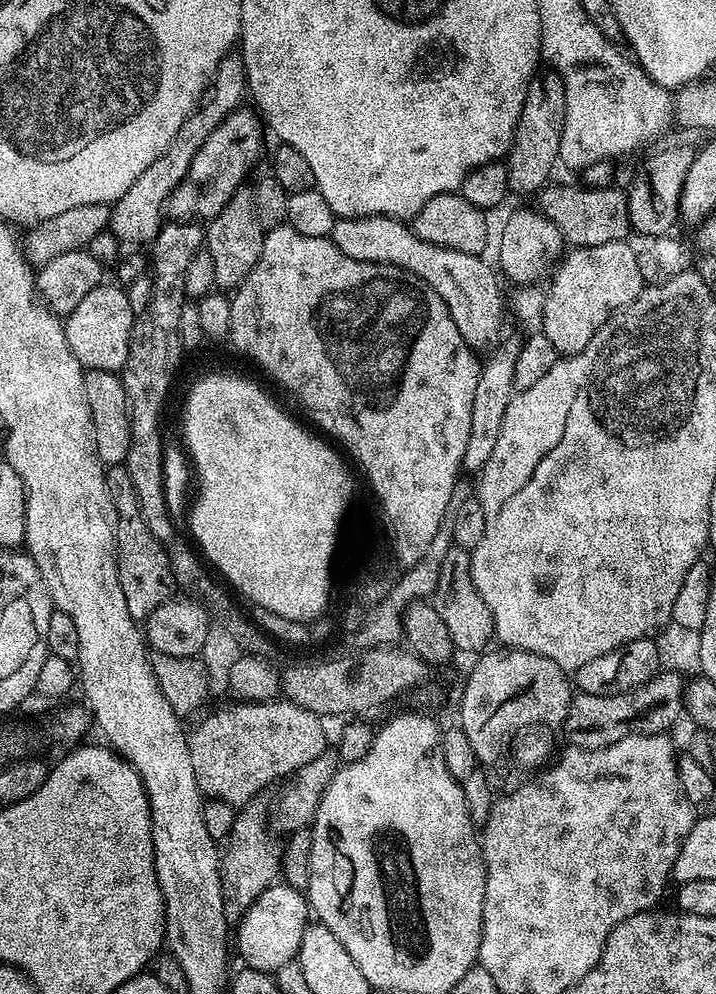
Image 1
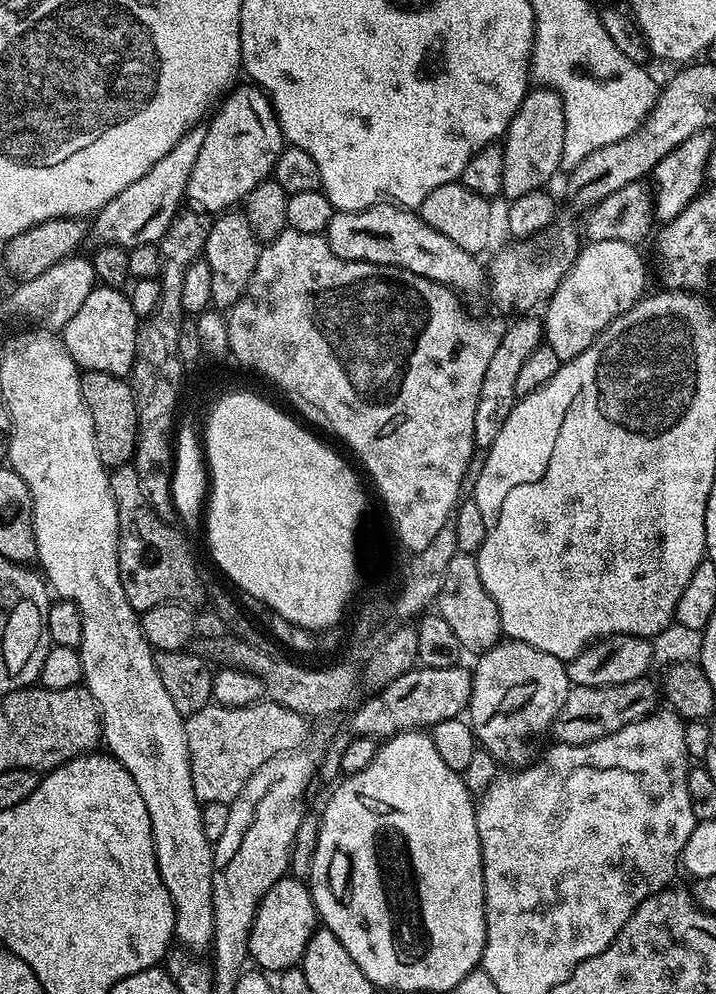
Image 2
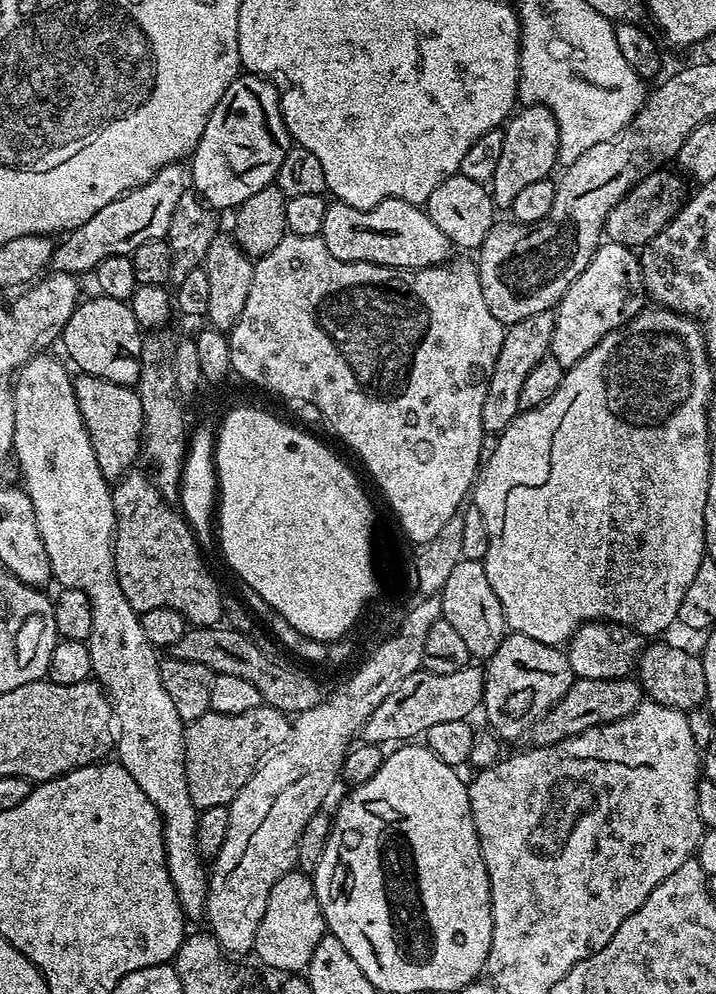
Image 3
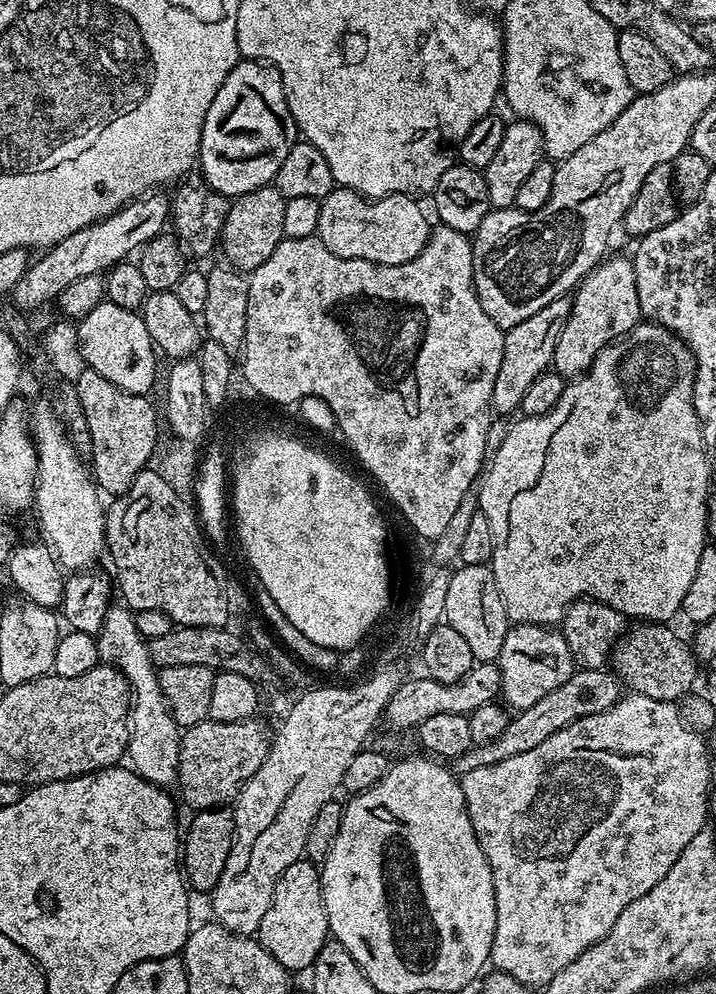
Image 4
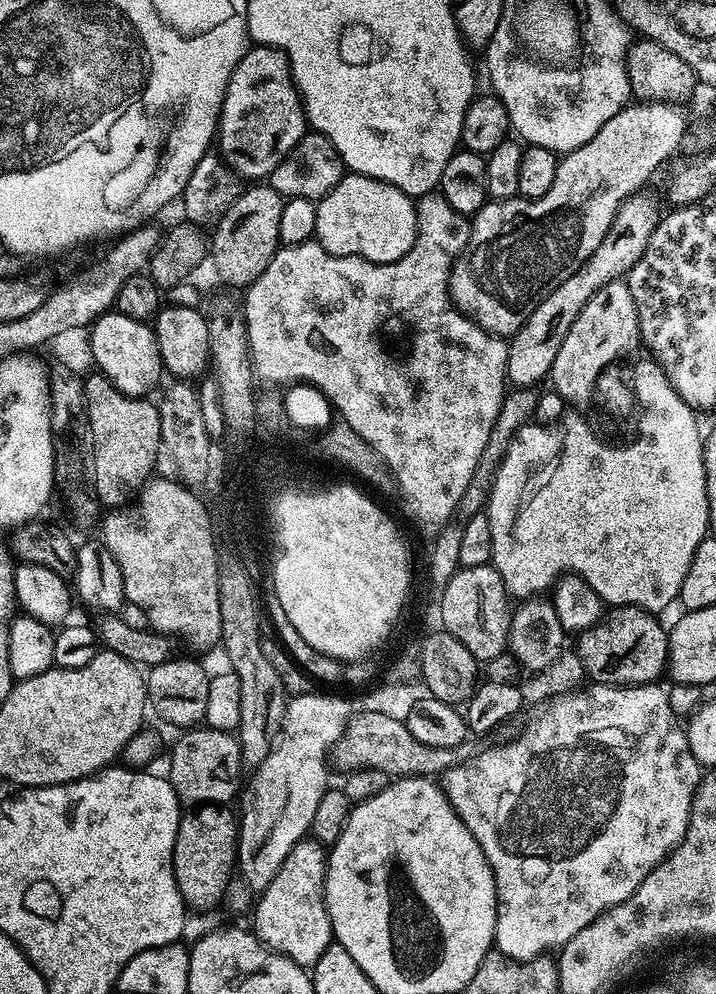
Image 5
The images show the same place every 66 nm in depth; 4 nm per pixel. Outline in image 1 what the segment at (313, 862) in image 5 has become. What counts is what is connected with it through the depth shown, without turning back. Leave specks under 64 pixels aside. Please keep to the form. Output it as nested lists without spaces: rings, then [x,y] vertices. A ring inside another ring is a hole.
[[[275,882],[262,890],[258,898],[239,919],[234,928],[234,948],[240,951],[249,968],[275,974],[286,962],[297,959],[302,946],[302,934],[310,922],[310,905],[305,893],[285,882]]]

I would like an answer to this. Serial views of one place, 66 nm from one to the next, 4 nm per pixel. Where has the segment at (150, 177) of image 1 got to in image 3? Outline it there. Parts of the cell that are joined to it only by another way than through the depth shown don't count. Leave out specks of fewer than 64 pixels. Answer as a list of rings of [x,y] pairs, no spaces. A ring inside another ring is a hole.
[[[177,162],[158,170],[150,182],[132,188],[123,196],[114,196],[110,202],[106,202],[106,206],[102,206],[102,210],[89,214],[78,227],[61,239],[64,240],[61,244],[59,241],[55,245],[51,267],[57,272],[69,272],[80,278],[83,272],[95,273],[102,258],[127,256],[138,250],[142,242],[165,239],[170,230],[170,218],[174,218],[174,206],[178,206],[178,198],[182,198],[189,184],[185,165]]]

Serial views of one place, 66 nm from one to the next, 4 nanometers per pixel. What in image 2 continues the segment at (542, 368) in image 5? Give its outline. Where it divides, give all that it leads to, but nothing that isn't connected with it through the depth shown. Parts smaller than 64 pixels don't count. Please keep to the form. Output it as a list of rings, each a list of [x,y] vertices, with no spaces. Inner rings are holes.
[[[524,314],[513,324],[509,323],[504,329],[502,338],[498,342],[498,350],[490,357],[490,366],[486,366],[486,374],[482,377],[482,394],[478,398],[478,410],[474,410],[474,442],[477,449],[487,450],[501,433],[511,408],[518,399],[514,385],[517,382],[521,367],[534,354],[534,350],[544,338],[544,326],[535,315]]]

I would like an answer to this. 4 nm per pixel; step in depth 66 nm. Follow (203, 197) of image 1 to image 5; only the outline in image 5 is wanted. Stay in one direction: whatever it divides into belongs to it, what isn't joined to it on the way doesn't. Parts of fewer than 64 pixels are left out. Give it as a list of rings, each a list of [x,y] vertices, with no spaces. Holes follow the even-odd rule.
[[[257,44],[247,49],[227,83],[217,117],[216,146],[225,167],[242,180],[265,179],[307,130],[304,107],[284,52]]]

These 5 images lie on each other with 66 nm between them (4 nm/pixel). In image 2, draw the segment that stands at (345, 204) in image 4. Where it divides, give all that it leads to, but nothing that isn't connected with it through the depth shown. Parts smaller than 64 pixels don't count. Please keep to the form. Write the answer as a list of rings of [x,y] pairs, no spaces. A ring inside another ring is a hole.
[[[381,202],[361,212],[333,211],[326,239],[330,250],[343,260],[385,264],[418,274],[427,280],[446,284],[457,293],[476,300],[486,292],[486,268],[473,253],[462,250],[444,234],[438,234],[415,211],[398,204]]]

